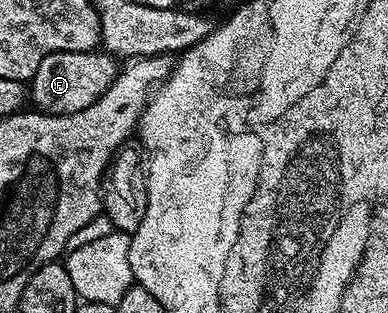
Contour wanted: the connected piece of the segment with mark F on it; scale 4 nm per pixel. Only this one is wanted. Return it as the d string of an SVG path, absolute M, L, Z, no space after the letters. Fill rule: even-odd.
M102 49L94 51L62 51L49 53L37 73L29 80L29 99L38 110L48 115L68 115L81 109L89 109L113 85L121 67L116 56L107 54Z

